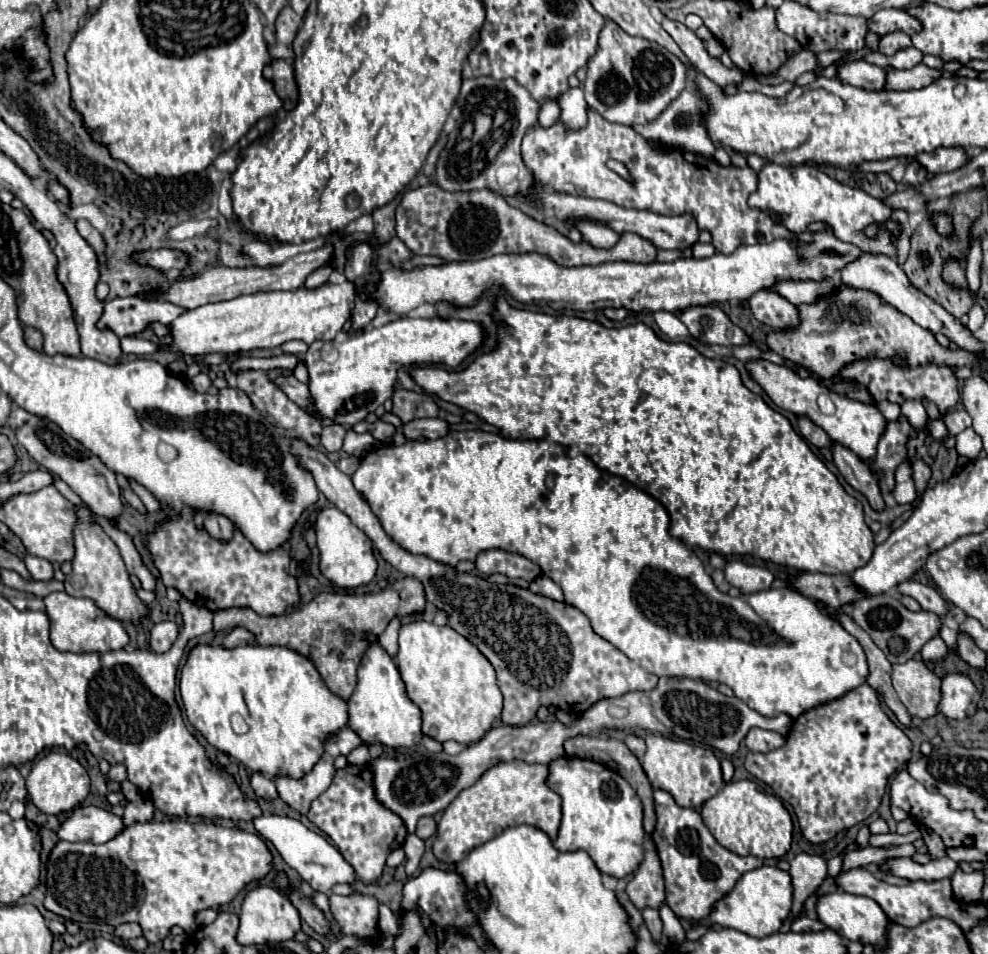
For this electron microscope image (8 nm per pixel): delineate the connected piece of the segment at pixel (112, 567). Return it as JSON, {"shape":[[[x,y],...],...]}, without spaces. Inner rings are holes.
{"shape":[[[76,506],[76,526],[74,526],[74,560],[72,560],[72,572],[66,576],[66,592],[70,596],[84,596],[94,600],[106,614],[118,620],[132,620],[140,622],[146,616],[146,606],[138,596],[134,594],[134,586],[128,578],[128,572],[124,568],[124,560],[118,552],[118,546],[110,540],[110,536],[102,530],[102,526],[96,522],[92,512],[86,506]],[[76,576],[82,576],[86,580],[86,586],[74,586],[72,580]]]}

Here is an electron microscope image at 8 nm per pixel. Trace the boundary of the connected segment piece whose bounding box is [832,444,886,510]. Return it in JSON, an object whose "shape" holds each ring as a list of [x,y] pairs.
{"shape":[[[832,444],[832,454],[834,454],[834,464],[838,468],[838,472],[844,476],[844,480],[858,492],[862,492],[870,506],[874,510],[884,510],[884,498],[880,492],[880,484],[876,480],[876,476],[870,472],[870,468],[848,448],[840,446],[840,444]]]}

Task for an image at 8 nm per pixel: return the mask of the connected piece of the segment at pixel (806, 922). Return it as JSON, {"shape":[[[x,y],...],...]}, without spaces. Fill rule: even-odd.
{"shape":[[[806,916],[796,918],[790,926],[792,932],[818,932],[818,930],[824,930],[824,928],[826,926],[820,920],[812,920],[812,918],[806,918]]]}

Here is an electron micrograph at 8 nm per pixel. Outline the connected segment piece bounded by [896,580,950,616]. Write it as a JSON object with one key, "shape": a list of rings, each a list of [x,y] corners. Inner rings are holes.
{"shape":[[[904,580],[896,586],[898,594],[908,594],[912,596],[914,600],[918,600],[918,604],[922,606],[922,610],[928,610],[928,612],[934,612],[938,616],[944,616],[948,610],[950,610],[950,604],[930,586],[922,584],[922,582],[916,582],[916,580]]]}

